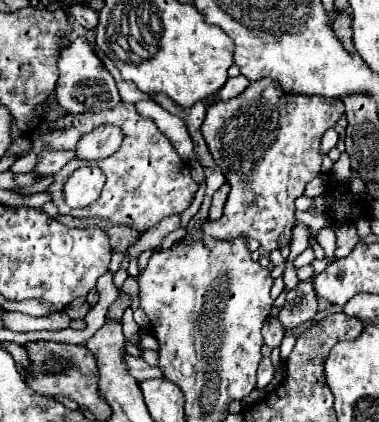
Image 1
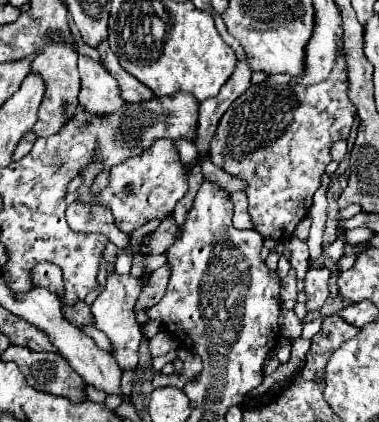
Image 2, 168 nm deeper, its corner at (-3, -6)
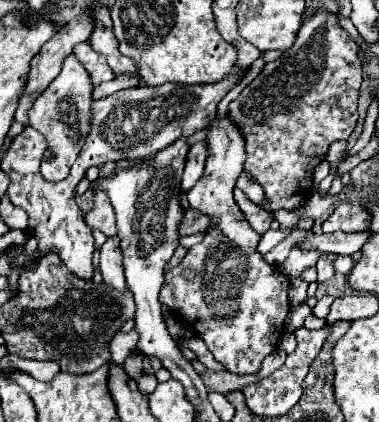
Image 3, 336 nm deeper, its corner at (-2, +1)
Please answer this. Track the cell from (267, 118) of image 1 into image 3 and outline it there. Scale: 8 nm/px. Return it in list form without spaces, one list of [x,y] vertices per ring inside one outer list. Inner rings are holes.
[[[315,10],[311,16],[307,16],[303,20],[303,26],[301,26],[301,32],[297,34],[297,40],[293,44],[293,48],[289,52],[285,52],[281,58],[277,58],[275,62],[269,62],[263,66],[261,74],[243,88],[243,92],[229,104],[229,120],[233,120],[233,124],[237,128],[241,128],[241,134],[245,138],[245,152],[247,152],[247,160],[245,160],[245,170],[263,186],[265,190],[265,202],[263,202],[263,208],[271,214],[275,214],[277,210],[295,210],[303,204],[307,204],[307,200],[311,198],[311,192],[313,192],[313,172],[315,172],[315,166],[319,162],[325,160],[325,154],[327,154],[327,148],[331,142],[335,140],[347,140],[357,124],[357,96],[359,96],[359,88],[361,88],[361,82],[363,82],[363,76],[361,76],[361,62],[357,58],[357,44],[351,40],[349,32],[341,28],[339,24],[339,18],[335,12],[329,12],[329,10]]]

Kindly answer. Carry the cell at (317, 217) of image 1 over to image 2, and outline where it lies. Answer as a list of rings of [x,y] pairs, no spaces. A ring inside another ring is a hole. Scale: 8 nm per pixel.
[[[310,269],[306,273],[304,285],[306,285],[306,295],[308,295],[308,301],[306,301],[308,311],[320,309],[324,305],[324,301],[328,299],[328,295],[330,295],[328,279],[330,279],[328,269]]]

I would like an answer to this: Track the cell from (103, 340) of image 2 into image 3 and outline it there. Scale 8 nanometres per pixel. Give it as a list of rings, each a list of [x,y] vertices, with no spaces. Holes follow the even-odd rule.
[[[131,330],[129,334],[117,332],[117,334],[113,336],[113,340],[109,342],[111,358],[113,358],[115,362],[123,364],[123,360],[127,358],[127,354],[129,354],[131,350],[135,350],[135,346],[137,346],[137,332],[135,332],[135,330]]]

